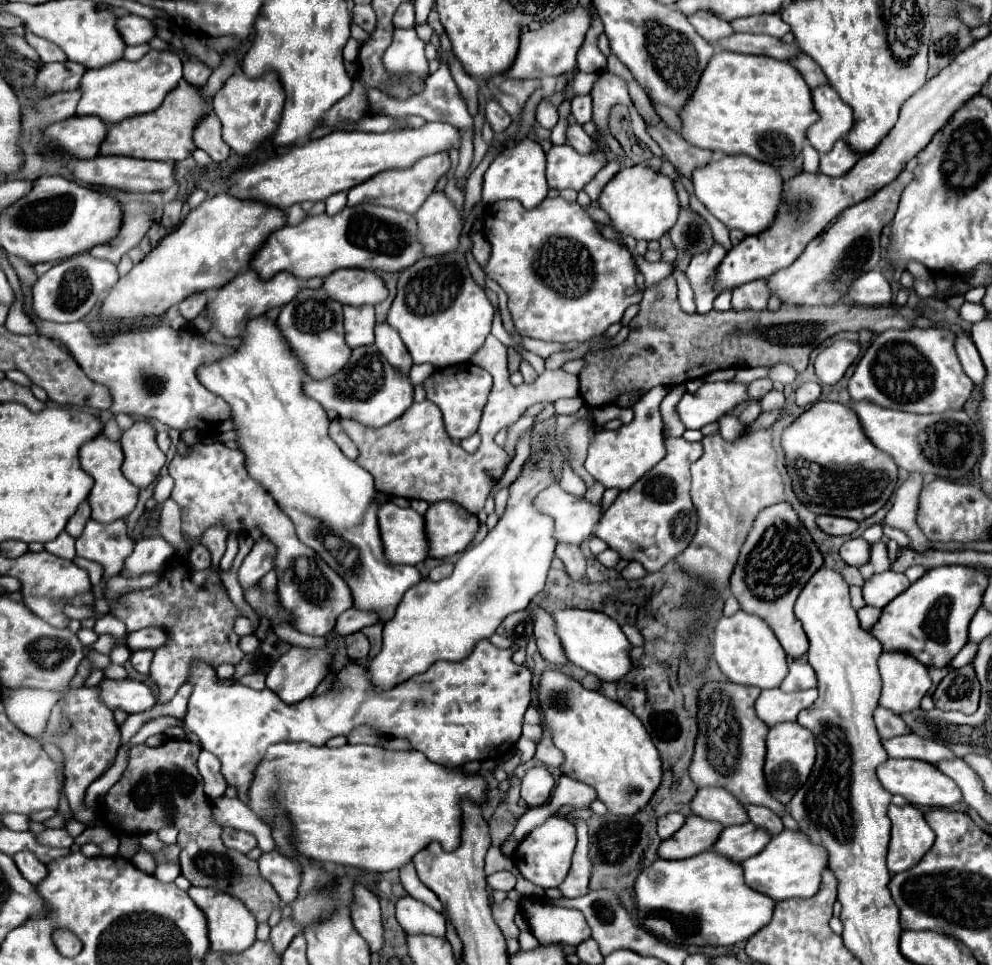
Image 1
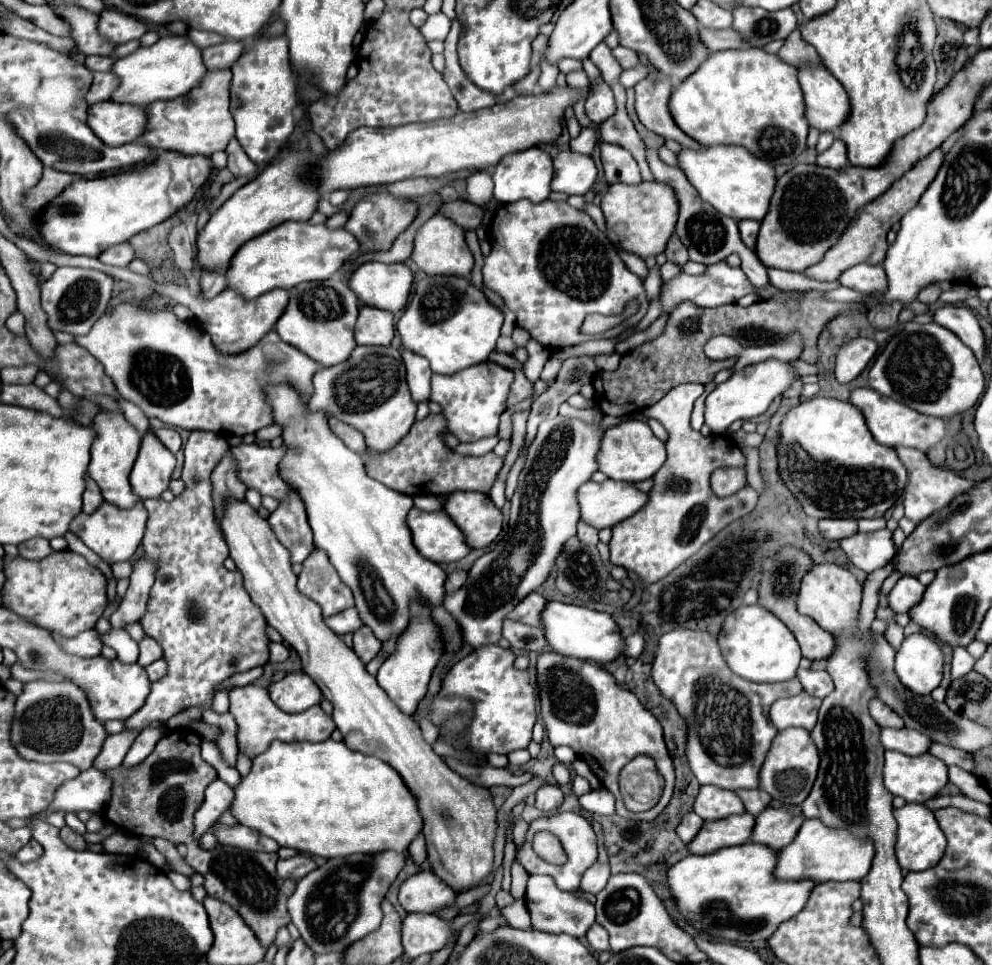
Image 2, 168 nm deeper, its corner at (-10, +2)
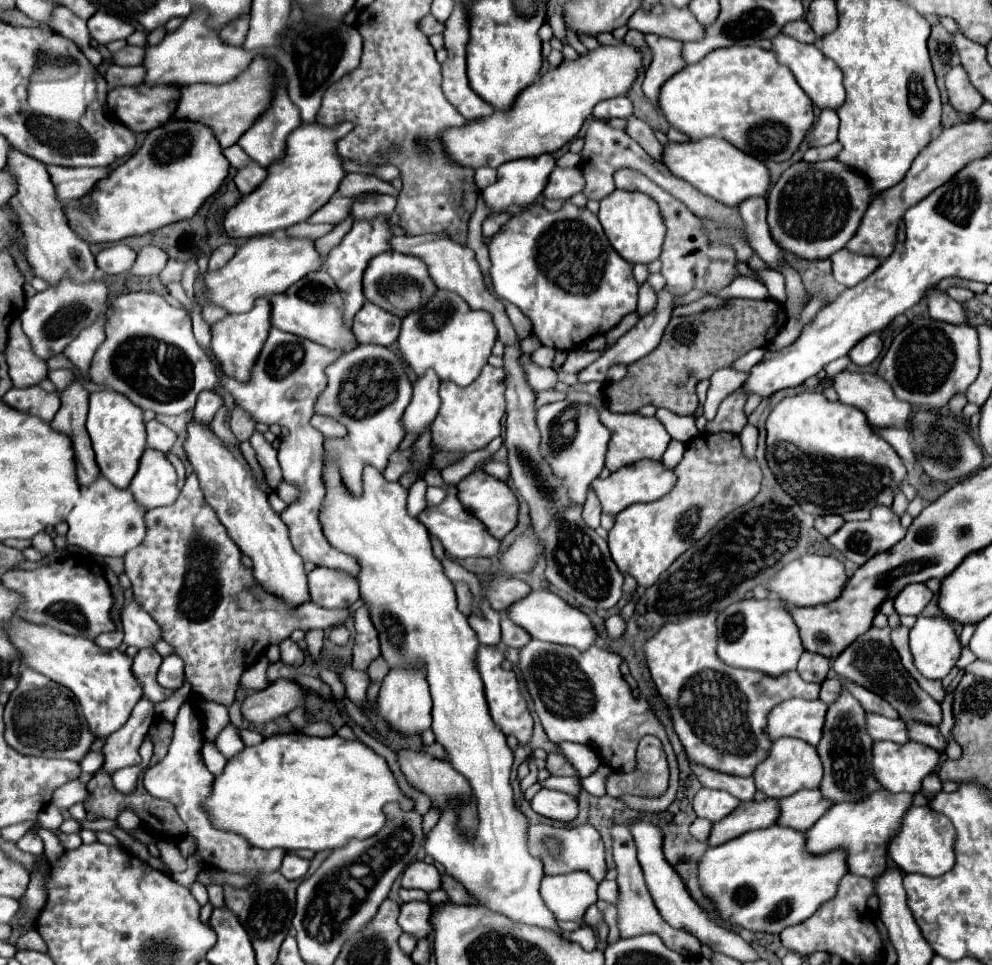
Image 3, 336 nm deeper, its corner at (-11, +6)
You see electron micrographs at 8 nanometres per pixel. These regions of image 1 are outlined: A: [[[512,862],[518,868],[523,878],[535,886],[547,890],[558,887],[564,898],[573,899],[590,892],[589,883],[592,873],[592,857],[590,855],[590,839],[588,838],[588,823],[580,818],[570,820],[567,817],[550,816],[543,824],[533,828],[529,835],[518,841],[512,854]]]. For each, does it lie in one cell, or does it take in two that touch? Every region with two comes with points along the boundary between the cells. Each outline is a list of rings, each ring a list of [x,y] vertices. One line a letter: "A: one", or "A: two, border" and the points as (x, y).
A: two, border (573, 820), (576, 843), (571, 857), (570, 868), (558, 887)

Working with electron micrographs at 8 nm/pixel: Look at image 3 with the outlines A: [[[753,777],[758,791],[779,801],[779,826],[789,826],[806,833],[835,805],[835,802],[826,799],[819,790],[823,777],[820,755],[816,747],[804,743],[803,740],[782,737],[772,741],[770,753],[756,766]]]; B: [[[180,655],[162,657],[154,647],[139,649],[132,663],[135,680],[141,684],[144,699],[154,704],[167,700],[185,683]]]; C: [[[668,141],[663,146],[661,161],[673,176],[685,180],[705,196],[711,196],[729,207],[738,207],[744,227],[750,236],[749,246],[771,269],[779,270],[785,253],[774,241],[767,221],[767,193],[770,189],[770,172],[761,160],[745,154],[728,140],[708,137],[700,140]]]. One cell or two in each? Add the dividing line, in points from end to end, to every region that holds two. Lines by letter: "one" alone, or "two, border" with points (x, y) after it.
A: two, border (818, 789), (800, 789), (779, 801)
B: two, border (163, 657), (156, 673), (156, 681), (165, 689), (173, 691)
C: two, border (765, 196), (753, 195), (744, 199), (736, 206)

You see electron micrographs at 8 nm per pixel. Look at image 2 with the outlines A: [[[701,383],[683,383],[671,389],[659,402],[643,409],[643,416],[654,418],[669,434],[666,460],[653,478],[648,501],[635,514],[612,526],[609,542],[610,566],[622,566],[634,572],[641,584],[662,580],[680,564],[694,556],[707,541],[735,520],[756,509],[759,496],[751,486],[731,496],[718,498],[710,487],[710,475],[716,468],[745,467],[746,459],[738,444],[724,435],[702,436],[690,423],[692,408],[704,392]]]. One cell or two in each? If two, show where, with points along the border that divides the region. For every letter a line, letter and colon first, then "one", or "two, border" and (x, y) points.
A: one

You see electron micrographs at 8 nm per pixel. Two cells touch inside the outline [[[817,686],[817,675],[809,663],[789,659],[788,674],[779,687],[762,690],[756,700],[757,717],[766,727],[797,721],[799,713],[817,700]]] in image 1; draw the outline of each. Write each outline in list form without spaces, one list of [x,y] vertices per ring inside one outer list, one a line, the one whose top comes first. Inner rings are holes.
[[[789,659],[788,674],[779,685],[783,692],[796,692],[816,689],[818,686],[817,675],[809,663],[799,659]]]
[[[779,687],[764,689],[755,703],[757,717],[766,727],[797,721],[804,708],[810,708],[818,698],[816,689],[783,692]]]

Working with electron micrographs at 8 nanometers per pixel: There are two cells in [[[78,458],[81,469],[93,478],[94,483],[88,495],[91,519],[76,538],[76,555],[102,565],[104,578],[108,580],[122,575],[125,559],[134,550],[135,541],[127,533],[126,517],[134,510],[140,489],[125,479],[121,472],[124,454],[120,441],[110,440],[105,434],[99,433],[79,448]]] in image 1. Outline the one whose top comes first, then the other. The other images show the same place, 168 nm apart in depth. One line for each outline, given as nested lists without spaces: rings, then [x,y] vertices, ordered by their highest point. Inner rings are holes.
[[[99,433],[98,436],[95,436],[89,442],[85,442],[79,448],[78,458],[81,469],[94,480],[88,495],[92,511],[91,518],[98,520],[98,522],[104,522],[104,524],[115,522],[120,518],[126,519],[138,502],[137,496],[140,489],[125,479],[124,474],[121,472],[124,454],[120,441],[110,440],[105,434]]]
[[[91,518],[76,538],[76,555],[102,565],[104,578],[108,580],[122,575],[125,559],[133,552],[134,543],[127,533],[126,519],[104,524]]]

